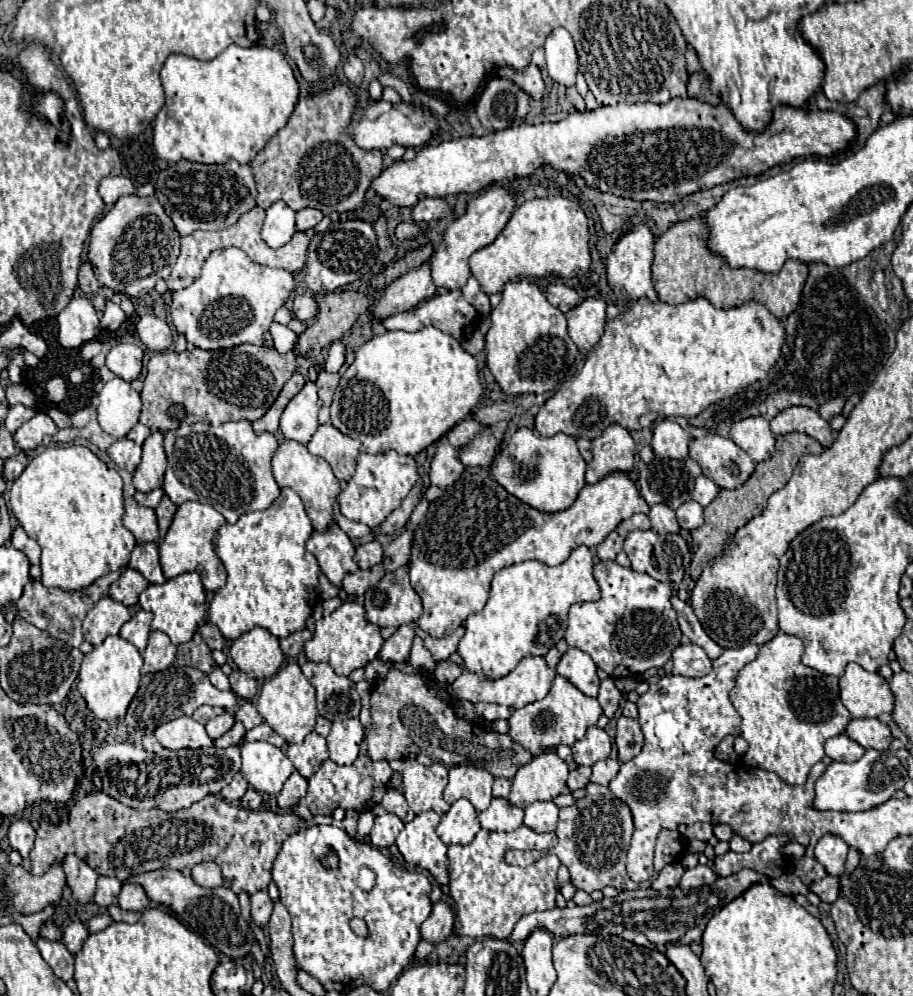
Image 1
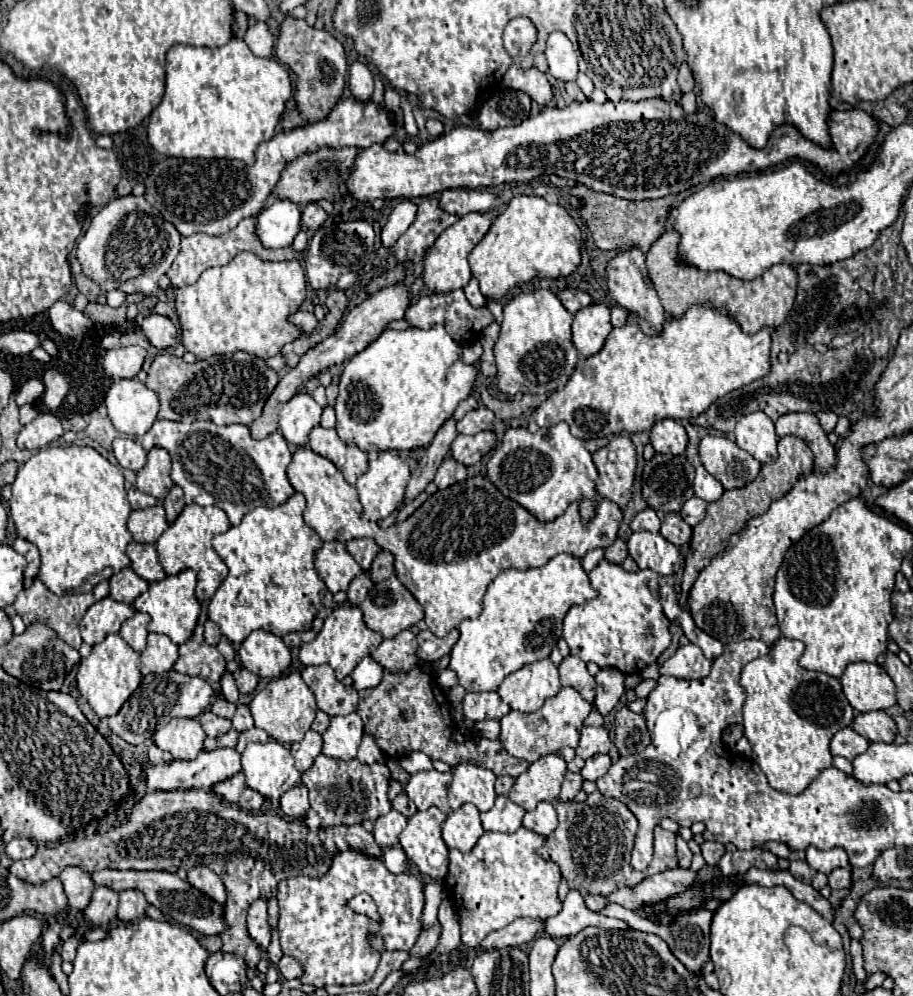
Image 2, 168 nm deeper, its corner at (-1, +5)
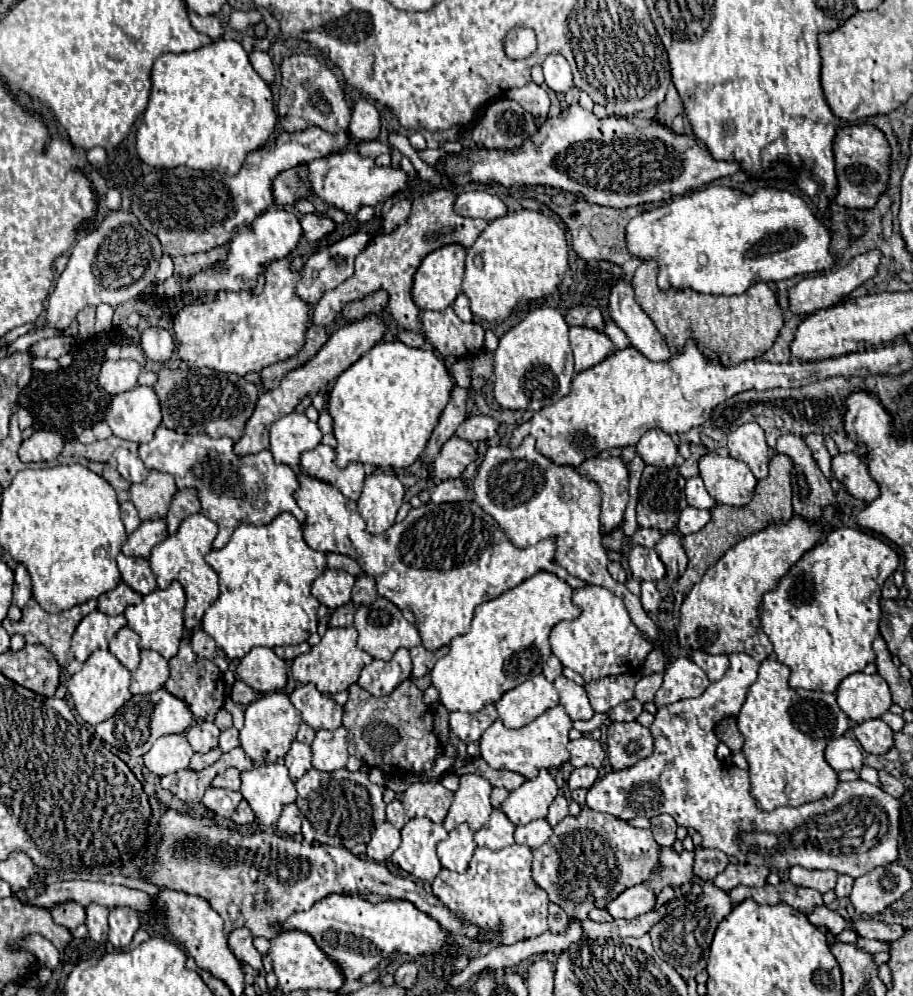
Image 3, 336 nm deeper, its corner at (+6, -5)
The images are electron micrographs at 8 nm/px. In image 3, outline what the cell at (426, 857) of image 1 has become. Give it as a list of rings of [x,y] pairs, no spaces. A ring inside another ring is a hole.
[[[413,818],[403,826],[401,844],[391,858],[423,884],[431,884],[441,870],[435,846],[445,838],[447,830],[441,824],[435,824],[427,818]]]

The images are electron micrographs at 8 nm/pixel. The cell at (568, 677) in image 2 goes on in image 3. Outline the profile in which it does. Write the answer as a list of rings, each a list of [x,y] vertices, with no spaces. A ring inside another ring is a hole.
[[[559,676],[555,680],[555,688],[559,692],[559,702],[565,708],[565,712],[569,714],[571,720],[589,720],[593,716],[593,708],[587,700],[585,688],[575,684],[573,680]]]

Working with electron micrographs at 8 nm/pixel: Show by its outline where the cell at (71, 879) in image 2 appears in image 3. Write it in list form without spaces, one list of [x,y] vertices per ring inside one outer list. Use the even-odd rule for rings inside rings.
[[[69,900],[69,902],[57,904],[55,908],[51,908],[51,916],[57,924],[63,924],[73,932],[77,926],[81,926],[85,922],[85,908],[81,904],[75,904]]]

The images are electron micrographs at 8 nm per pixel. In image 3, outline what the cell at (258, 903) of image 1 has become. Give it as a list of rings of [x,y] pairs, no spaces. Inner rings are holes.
[[[235,928],[229,934],[227,940],[229,940],[229,948],[233,950],[233,954],[237,956],[239,962],[249,964],[255,970],[261,970],[263,968],[261,954],[253,946],[253,936],[251,936],[251,932],[247,932],[247,928]]]

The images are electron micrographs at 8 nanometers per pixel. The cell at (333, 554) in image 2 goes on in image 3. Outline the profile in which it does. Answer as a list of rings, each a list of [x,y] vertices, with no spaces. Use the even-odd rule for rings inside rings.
[[[325,570],[321,576],[315,578],[311,586],[311,594],[325,604],[327,608],[335,610],[351,600],[351,588],[355,578],[341,570]]]

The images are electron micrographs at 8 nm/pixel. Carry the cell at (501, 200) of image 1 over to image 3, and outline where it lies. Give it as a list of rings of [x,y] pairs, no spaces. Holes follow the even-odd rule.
[[[447,244],[425,256],[419,270],[415,272],[415,282],[413,282],[413,300],[421,310],[445,310],[455,302],[457,294],[461,292],[465,256],[467,248],[461,244]]]

